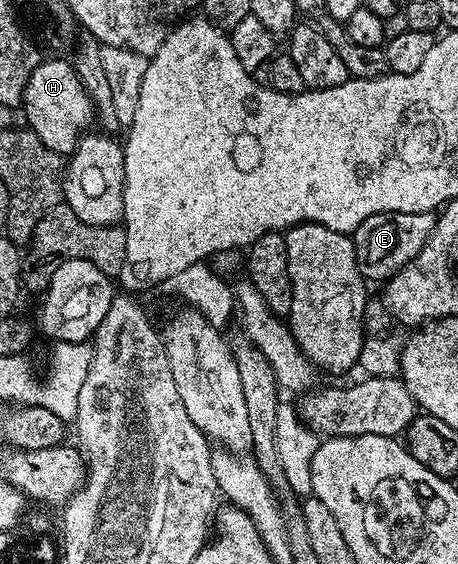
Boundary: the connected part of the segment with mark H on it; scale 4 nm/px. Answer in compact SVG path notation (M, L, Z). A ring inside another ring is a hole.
M57 55L51 57L50 61L49 58L42 59L27 79L23 98L24 124L39 135L51 151L68 155L77 145L78 138L94 124L94 109L74 66L69 61L60 61Z

